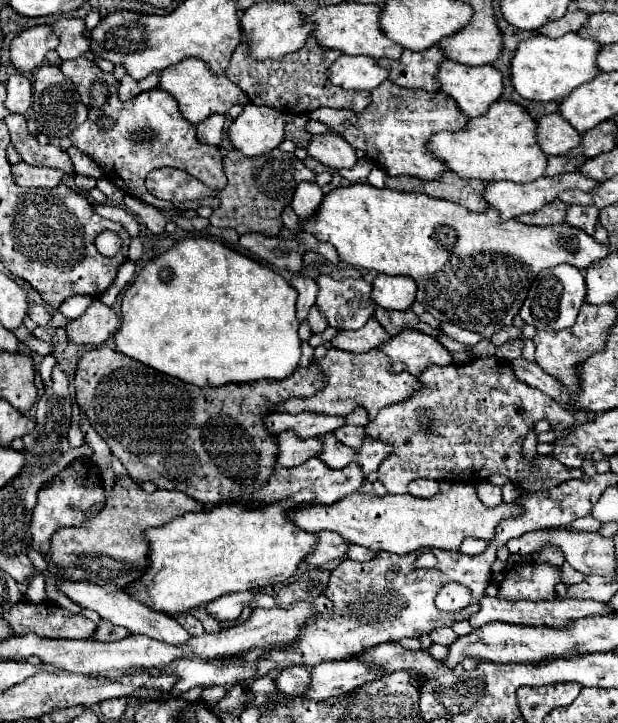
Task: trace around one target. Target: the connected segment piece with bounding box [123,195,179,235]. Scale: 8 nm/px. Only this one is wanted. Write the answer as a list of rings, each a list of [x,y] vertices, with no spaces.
[[[125,195],[123,201],[125,201],[127,211],[139,215],[139,219],[147,225],[147,229],[149,229],[153,235],[161,235],[165,223],[169,221],[169,217],[179,215],[177,211],[159,211],[159,209],[155,209],[155,207],[143,203],[143,201],[139,201],[137,197],[131,197],[131,195]]]

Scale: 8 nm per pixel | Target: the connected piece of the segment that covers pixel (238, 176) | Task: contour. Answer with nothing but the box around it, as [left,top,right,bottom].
[209,149,315,235]

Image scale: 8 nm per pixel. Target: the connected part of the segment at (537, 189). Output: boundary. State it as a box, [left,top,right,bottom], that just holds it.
[483,173,599,219]

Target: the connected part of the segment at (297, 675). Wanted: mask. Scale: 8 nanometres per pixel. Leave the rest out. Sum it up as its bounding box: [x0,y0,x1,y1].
[275,667,311,695]

